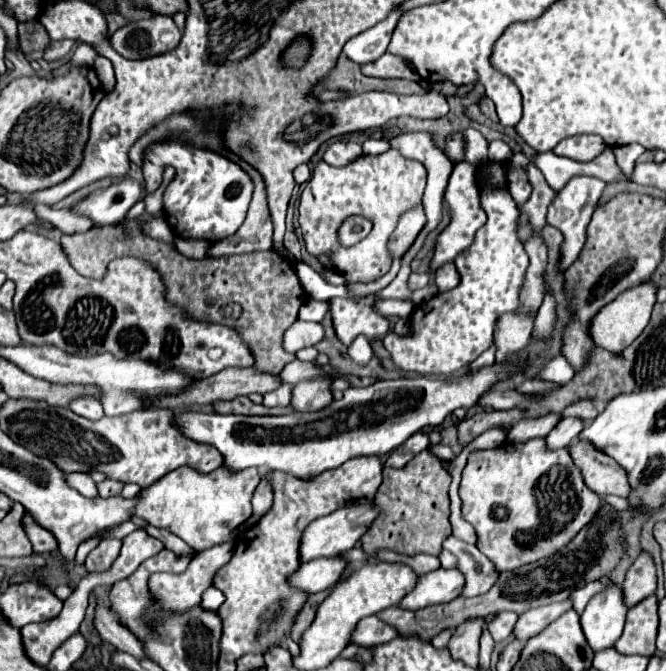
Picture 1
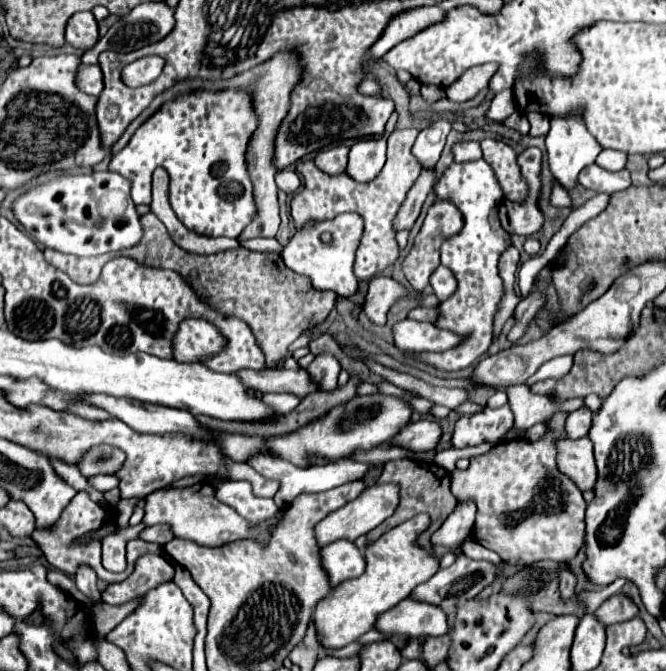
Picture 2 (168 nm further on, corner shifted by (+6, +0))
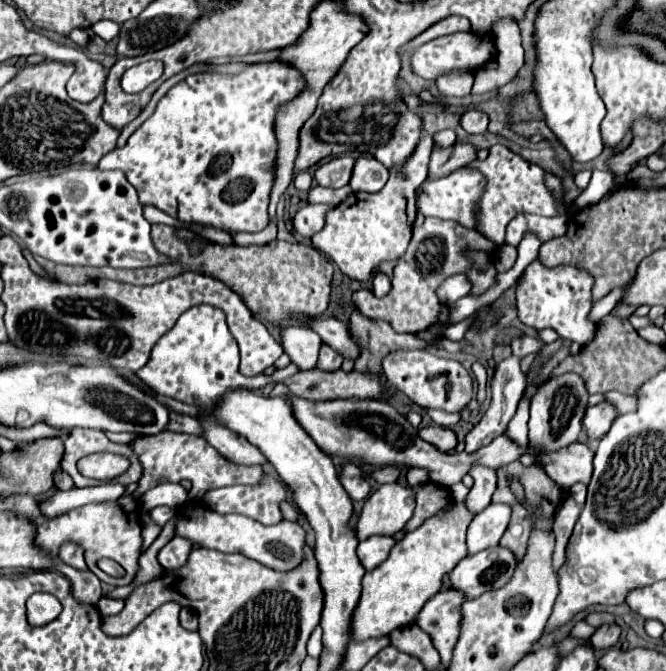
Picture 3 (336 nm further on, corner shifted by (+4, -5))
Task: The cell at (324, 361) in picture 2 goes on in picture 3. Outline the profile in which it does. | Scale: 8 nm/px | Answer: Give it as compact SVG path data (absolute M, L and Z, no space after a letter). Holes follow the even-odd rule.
M322 345L320 347L320 357L318 357L318 363L316 363L316 367L320 369L320 371L338 371L340 369L340 365L342 365L342 357L330 347L330 345Z

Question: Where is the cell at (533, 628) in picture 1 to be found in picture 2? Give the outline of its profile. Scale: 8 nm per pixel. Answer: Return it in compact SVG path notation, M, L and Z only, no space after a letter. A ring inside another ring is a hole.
M560 566L560 568L558 568L558 578L560 578L560 594L562 594L564 600L568 600L568 598L574 594L576 578L574 578L574 574L568 572L566 566Z

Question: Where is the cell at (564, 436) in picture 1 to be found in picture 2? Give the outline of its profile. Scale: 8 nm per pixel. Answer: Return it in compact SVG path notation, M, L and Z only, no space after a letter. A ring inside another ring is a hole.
M586 406L572 412L568 416L568 420L566 420L568 438L584 438L584 436L588 436L590 426L592 426L592 416L594 416L594 412L586 410Z

